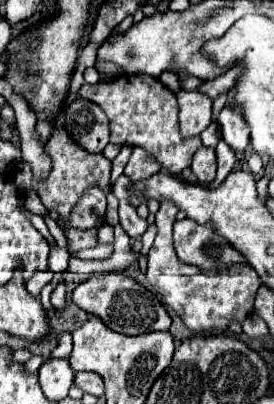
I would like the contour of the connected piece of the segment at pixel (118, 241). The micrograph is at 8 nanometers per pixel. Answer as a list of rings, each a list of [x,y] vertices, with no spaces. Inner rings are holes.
[[[116,225],[116,235],[114,235],[114,253],[108,259],[102,261],[84,261],[78,257],[70,257],[68,261],[68,271],[74,273],[122,273],[126,267],[130,267],[132,263],[136,263],[142,255],[136,253],[130,247],[130,239],[126,235],[126,231],[122,229],[121,225]]]

